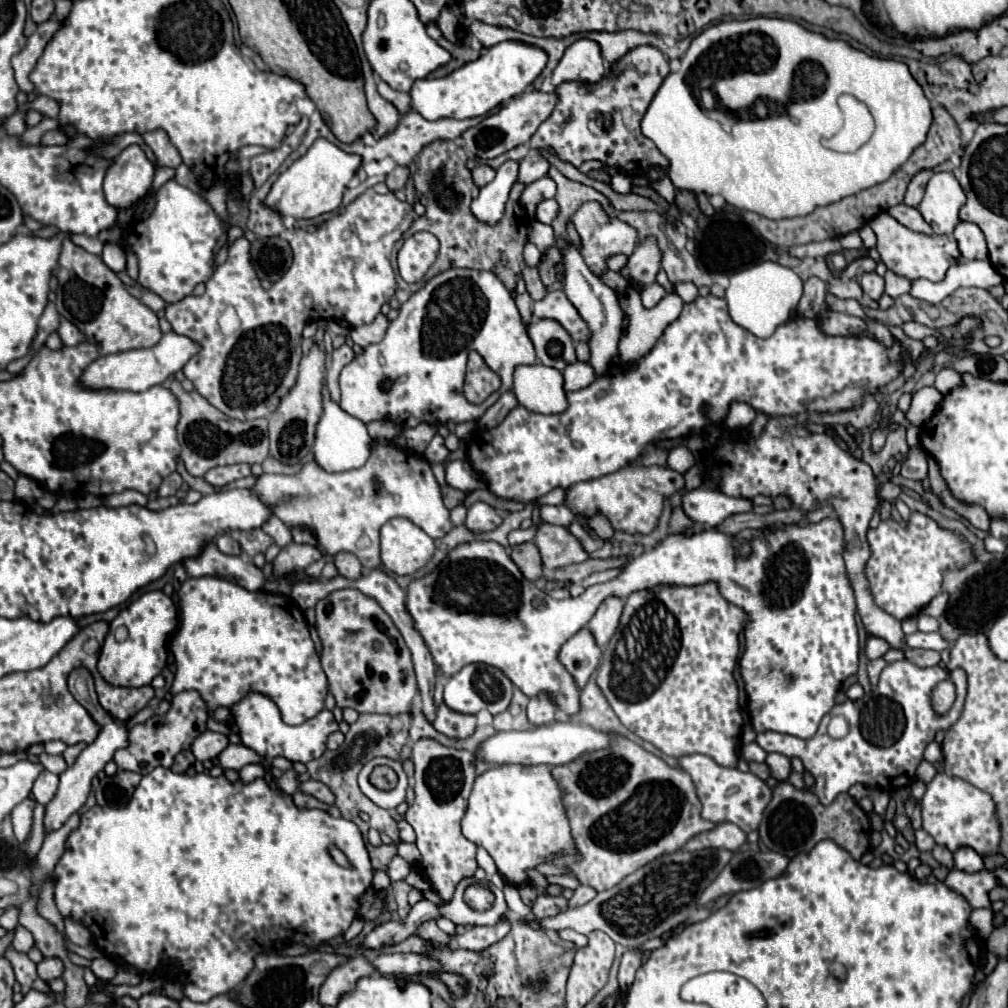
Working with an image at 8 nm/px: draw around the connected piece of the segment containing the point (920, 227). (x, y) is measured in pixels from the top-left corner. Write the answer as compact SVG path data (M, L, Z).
M898 204L898 206L890 208L888 214L894 216L902 226L910 228L912 232L922 232L922 234L926 234L926 236L932 234L930 224L926 224L924 218L922 218L922 214L920 214L918 210L914 210L914 208L908 208L908 206L904 206L904 204Z

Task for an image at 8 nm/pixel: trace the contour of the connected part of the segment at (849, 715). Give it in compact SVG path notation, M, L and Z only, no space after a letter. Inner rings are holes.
M898 660L898 662L888 664L882 670L880 682L870 694L866 694L864 698L860 698L856 702L846 700L844 704L836 704L834 710L830 710L822 718L820 728L814 738L802 740L796 736L764 732L764 734L758 734L756 742L766 752L778 752L778 754L784 752L784 756L800 758L806 772L810 772L814 776L814 786L810 790L818 796L818 800L822 804L830 804L838 794L848 792L850 786L854 786L858 782L872 790L892 792L898 786L914 782L914 772L922 760L926 744L930 740L934 740L934 732L938 730L938 726L942 726L942 730L948 730L958 720L962 704L964 704L964 696L966 696L964 670L956 668L954 672L946 672L940 666L920 668L910 660ZM942 680L950 680L956 686L958 696L956 696L950 712L946 712L946 716L934 716L934 706L930 704L930 692L934 690L934 684L940 684ZM836 714L844 716L850 724L848 736L844 736L840 740L830 738L826 734L828 718L832 718ZM884 716L904 716L904 728L902 728L900 736L896 734L892 738L894 742L890 746L882 744L876 748L876 726L884 726Z

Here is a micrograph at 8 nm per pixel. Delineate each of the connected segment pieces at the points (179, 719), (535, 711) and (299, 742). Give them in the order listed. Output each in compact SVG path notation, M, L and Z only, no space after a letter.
M194 690L180 692L172 698L172 706L164 716L154 714L144 724L136 724L128 732L128 746L116 750L114 762L118 764L120 770L138 772L142 776L152 772L156 766L170 768L174 756L186 748L190 748L194 738L206 730L206 720L208 720L208 706L202 700L202 696Z
M540 694L536 698L530 700L528 704L528 720L532 726L542 726L552 722L556 716L556 706L552 704L552 700L548 700L546 694Z
M250 692L250 696L244 696L242 700L238 700L238 704L234 704L230 708L230 712L232 712L232 718L234 718L238 730L240 730L242 744L256 750L266 760L272 760L276 756L284 756L292 762L306 764L326 752L328 736L338 730L338 724L336 724L330 710L322 710L320 714L316 714L314 718L306 720L300 726L288 726L282 722L278 706L268 696L262 696L260 692Z

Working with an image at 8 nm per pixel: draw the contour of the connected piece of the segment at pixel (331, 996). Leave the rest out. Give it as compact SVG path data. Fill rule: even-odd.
M352 956L350 960L346 960L342 966L338 966L336 970L330 972L330 976L326 978L326 982L320 988L320 1004L322 1006L336 1006L338 1000L354 990L356 982L364 976L372 976L376 970L374 966L364 960L362 956Z

